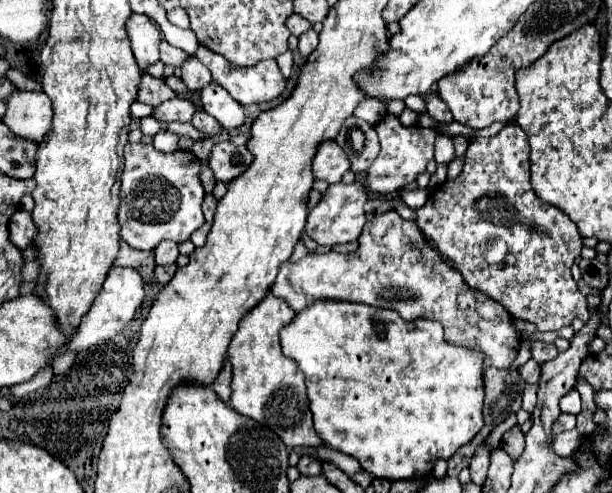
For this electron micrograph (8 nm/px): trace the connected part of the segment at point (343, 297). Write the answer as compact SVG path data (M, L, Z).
M396 211L376 215L372 223L364 227L358 241L360 247L348 255L334 251L308 253L298 263L286 261L270 293L284 299L296 313L304 311L314 301L328 299L392 309L400 313L404 321L440 321L446 341L486 355L484 367L508 369L514 363L522 335L516 331L510 313L502 305L496 305L496 301L490 301L490 297L472 293L472 289L460 281L460 275L452 273L436 251L432 253L430 243L420 229L416 229L414 221L402 219Z

